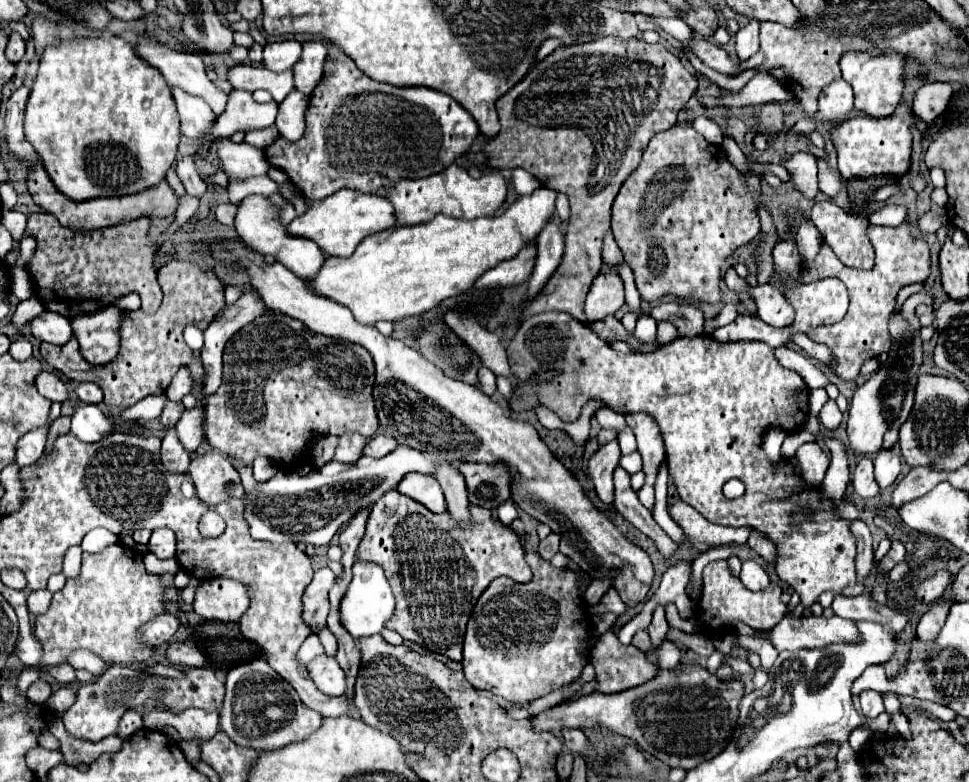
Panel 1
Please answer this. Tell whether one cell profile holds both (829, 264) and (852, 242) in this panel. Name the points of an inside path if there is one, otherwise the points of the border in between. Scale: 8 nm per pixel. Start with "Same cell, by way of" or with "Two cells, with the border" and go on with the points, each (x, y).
Two cells, with the border (823, 243), (828, 244), (828, 246), (832, 248), (832, 250), (834, 251), (834, 254), (846, 266), (849, 266), (850, 268), (864, 270)

